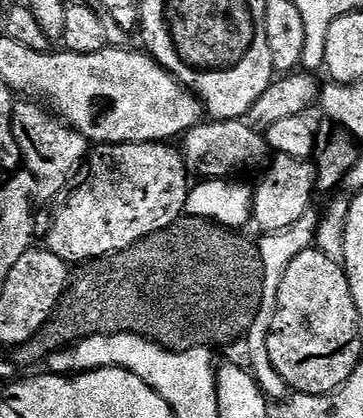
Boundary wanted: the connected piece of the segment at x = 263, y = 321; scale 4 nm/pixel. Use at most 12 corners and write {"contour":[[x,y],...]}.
{"contour":[[320,215],[258,243],[265,295],[245,333],[246,363],[273,402],[290,395],[267,345],[279,285],[291,261],[313,246]]}

